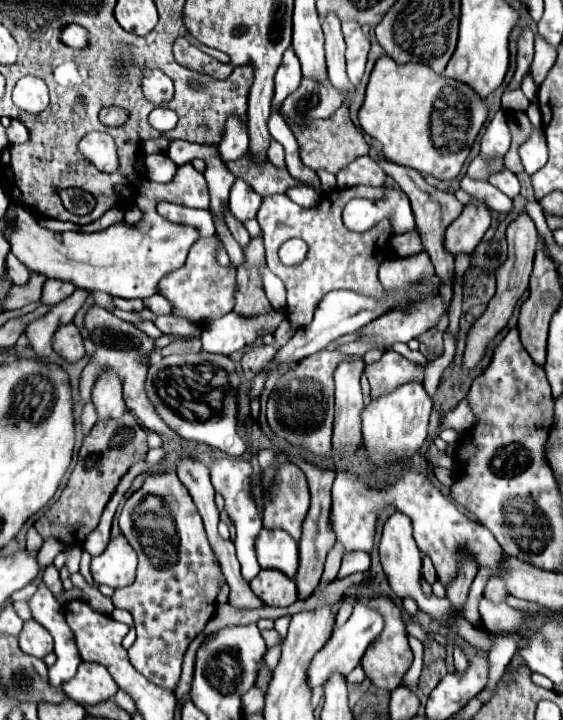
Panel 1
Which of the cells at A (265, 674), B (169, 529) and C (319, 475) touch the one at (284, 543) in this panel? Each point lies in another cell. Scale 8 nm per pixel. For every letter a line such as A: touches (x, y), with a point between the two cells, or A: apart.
A: apart
B: apart
C: touches (298, 559)

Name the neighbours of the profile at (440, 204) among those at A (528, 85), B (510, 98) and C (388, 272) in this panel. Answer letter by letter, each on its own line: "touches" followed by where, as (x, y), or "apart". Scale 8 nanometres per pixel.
A: apart
B: apart
C: touches (431, 261)

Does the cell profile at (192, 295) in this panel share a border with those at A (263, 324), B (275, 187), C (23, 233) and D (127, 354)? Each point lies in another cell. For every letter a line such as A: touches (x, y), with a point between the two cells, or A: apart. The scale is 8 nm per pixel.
A: touches (218, 318)
B: apart
C: touches (178, 268)
D: apart

